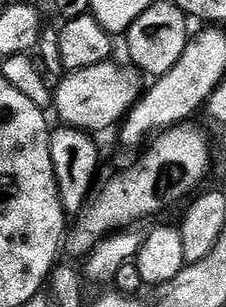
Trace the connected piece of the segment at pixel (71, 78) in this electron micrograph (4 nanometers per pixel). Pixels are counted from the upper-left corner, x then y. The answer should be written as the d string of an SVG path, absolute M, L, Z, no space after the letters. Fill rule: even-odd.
M113 61L101 62L92 68L80 68L69 71L52 90L52 110L58 113L63 127L70 127L87 132L106 130L109 126L117 127L130 113L140 90L122 70L114 67Z

